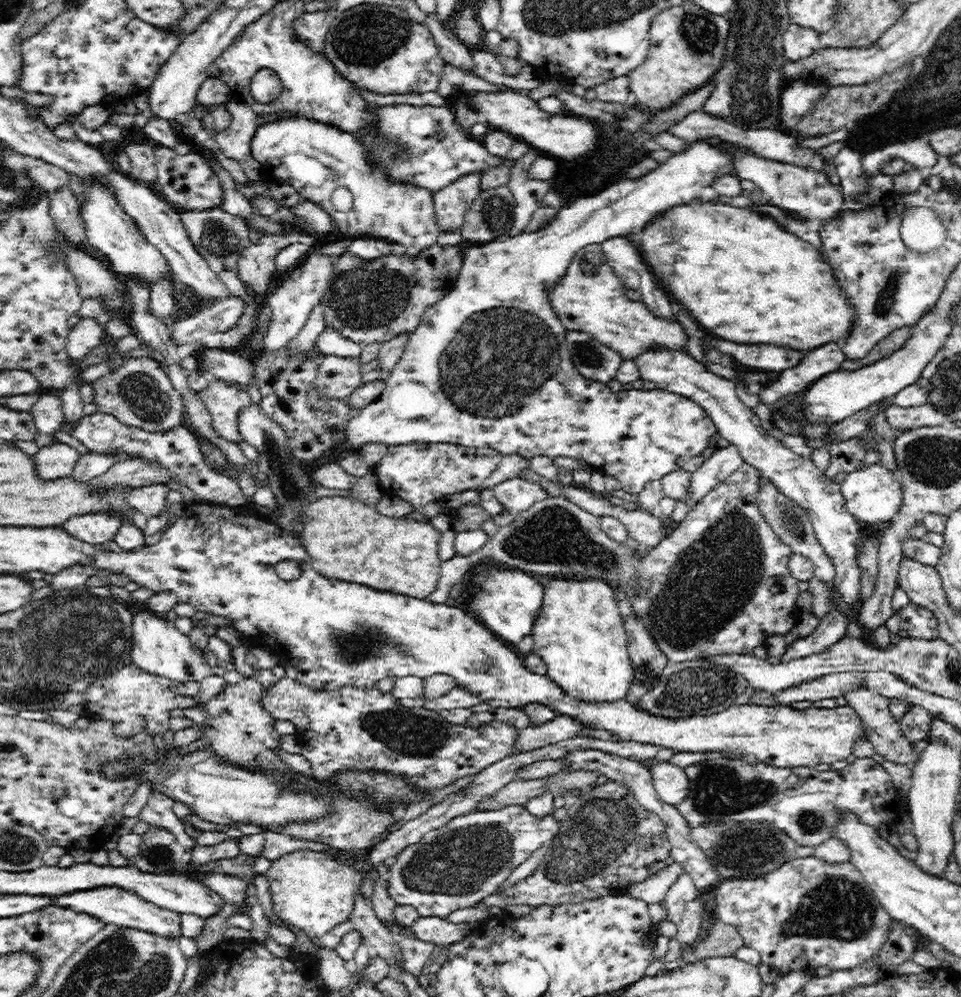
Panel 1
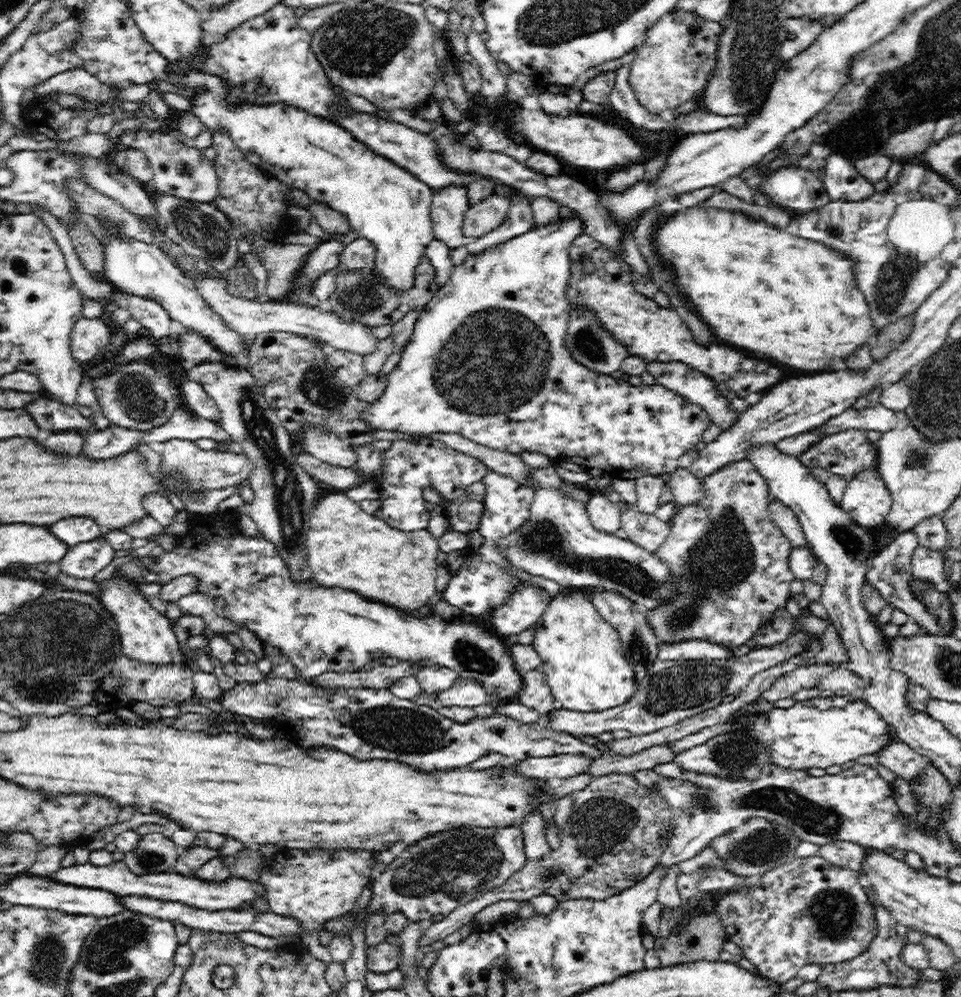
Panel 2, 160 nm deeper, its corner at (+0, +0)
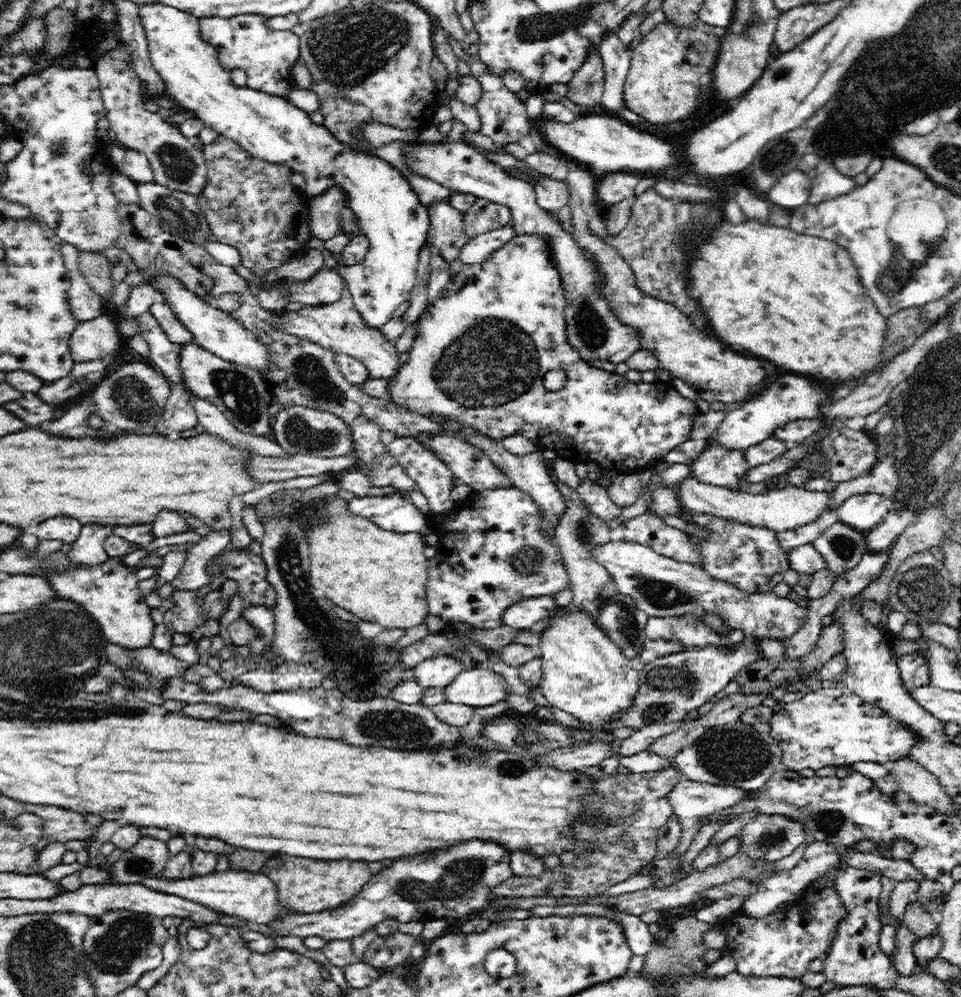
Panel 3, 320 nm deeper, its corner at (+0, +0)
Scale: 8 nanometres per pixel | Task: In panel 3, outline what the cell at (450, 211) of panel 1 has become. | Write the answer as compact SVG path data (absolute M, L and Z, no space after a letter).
M448 199L438 201L429 209L430 230L428 240L435 246L442 259L451 263L459 258L464 244L471 238L464 229L464 213L451 206Z

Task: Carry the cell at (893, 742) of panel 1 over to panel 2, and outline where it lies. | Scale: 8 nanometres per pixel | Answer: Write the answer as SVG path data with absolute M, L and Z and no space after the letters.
M894 732L893 742L878 754L878 760L879 764L892 770L896 777L900 776L910 782L916 780L916 776L920 776L920 772L924 772L924 768L929 764L927 757L900 741Z

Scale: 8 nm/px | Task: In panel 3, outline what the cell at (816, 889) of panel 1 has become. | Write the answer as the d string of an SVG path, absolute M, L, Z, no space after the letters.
M835 868L822 872L820 878L816 878L816 880L824 878L827 881L827 887L814 893L814 883L810 882L810 885L802 892L799 898L780 906L776 912L768 914L764 918L748 918L741 913L735 913L719 919L716 924L726 934L725 948L728 955L736 961L735 971L743 973L744 976L800 979L802 975L808 972L809 962L816 958L826 958L832 941L836 936L836 931L839 930L839 924L847 915L840 897L834 890L833 882L836 875Z

